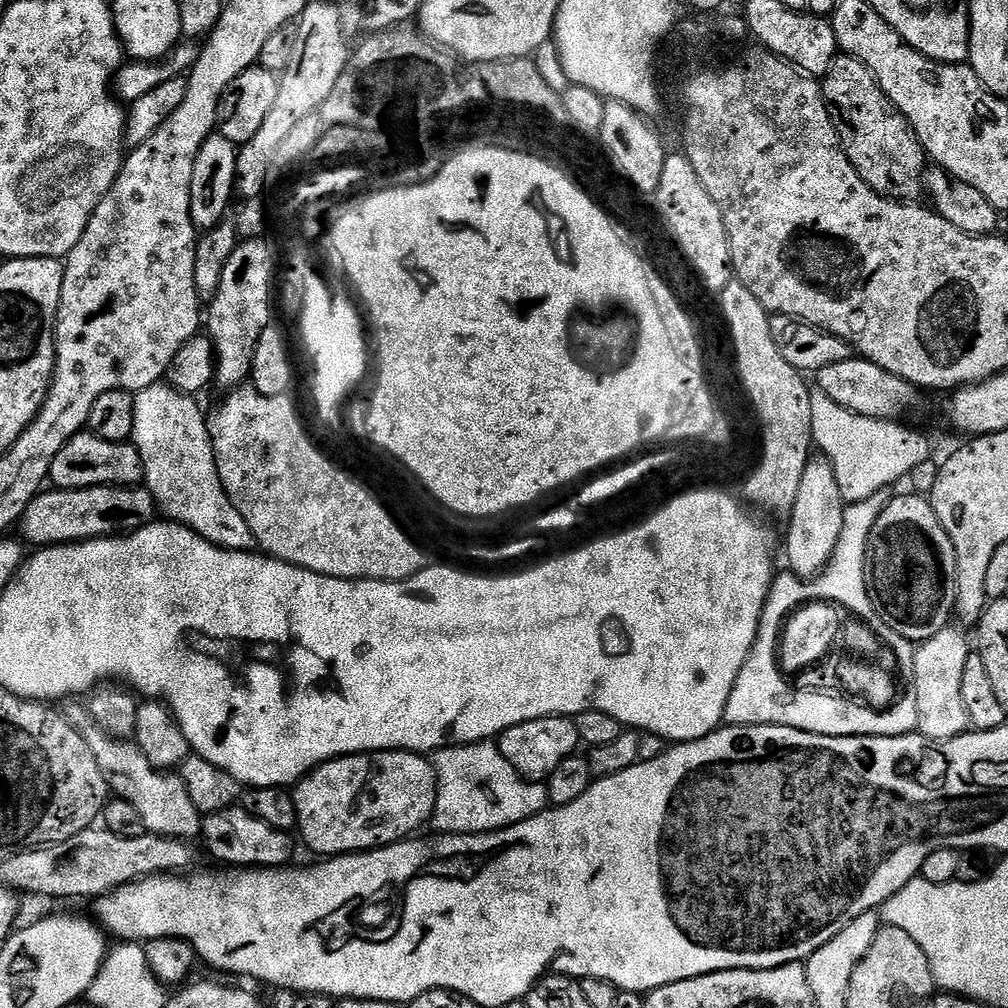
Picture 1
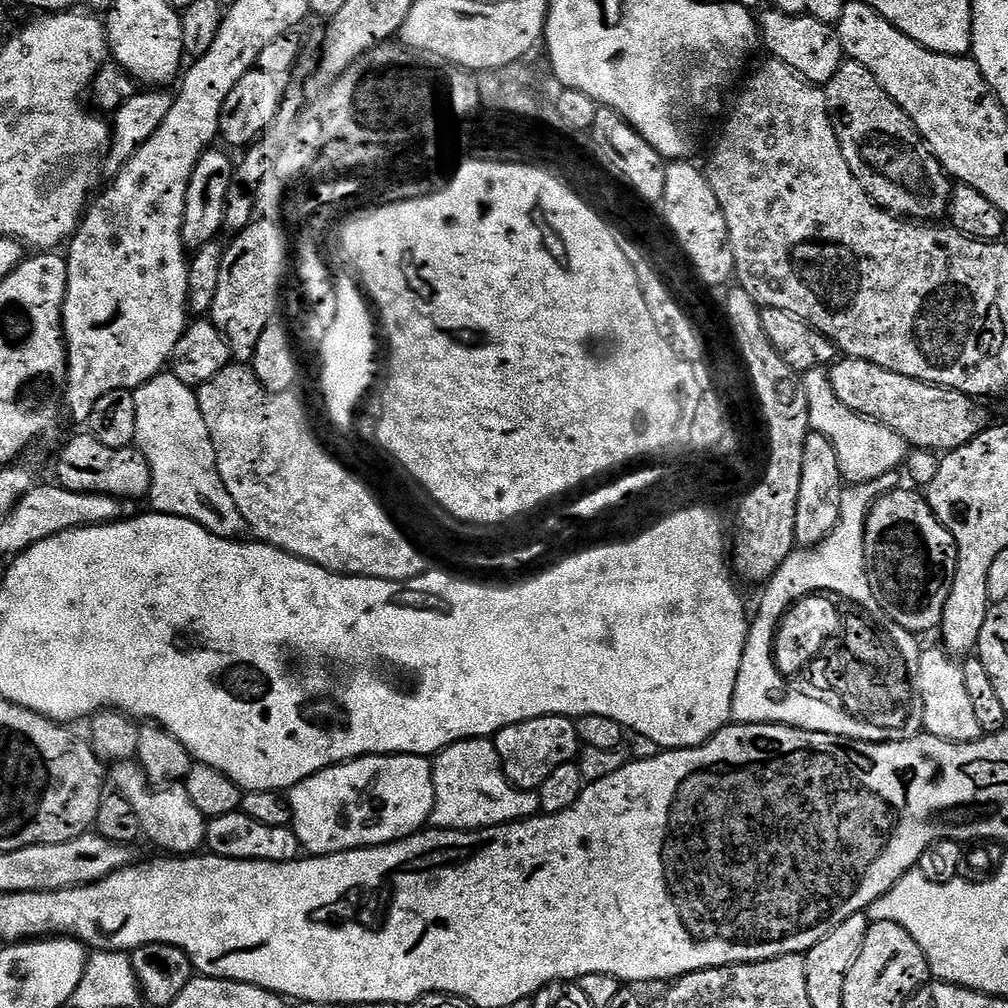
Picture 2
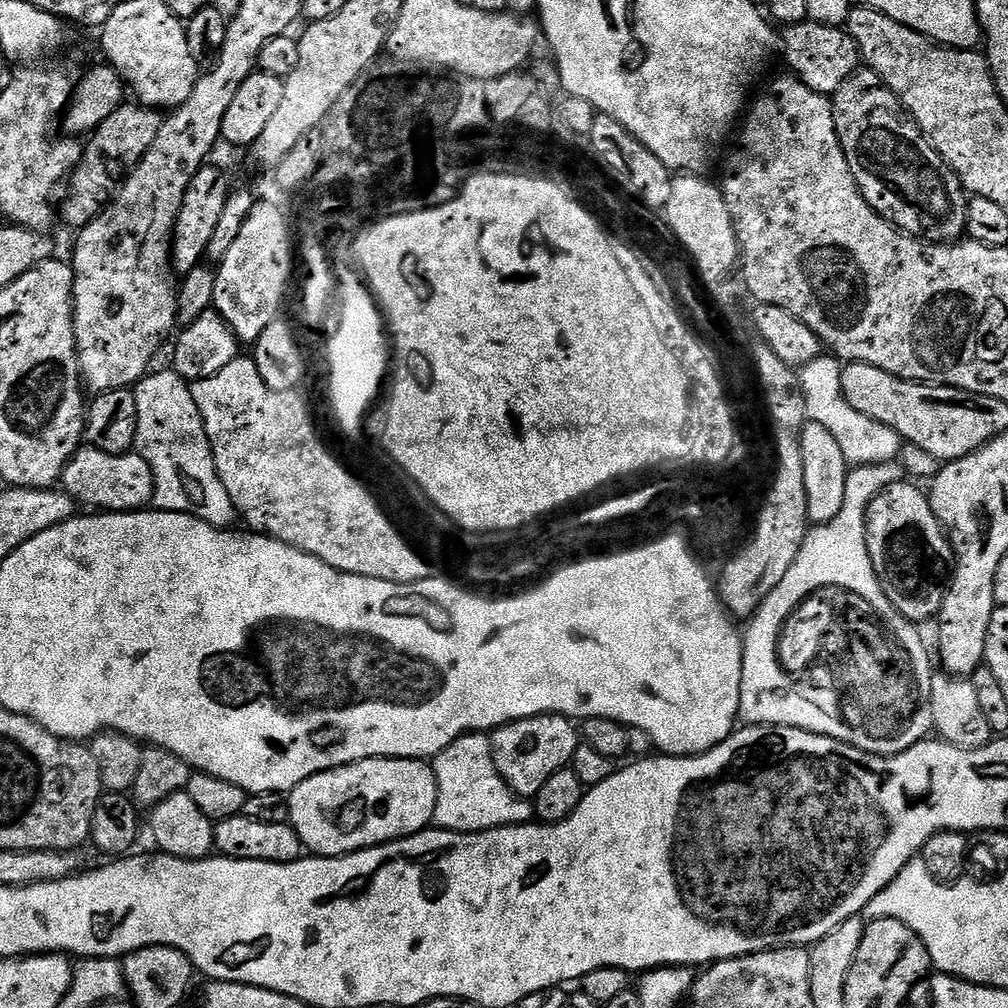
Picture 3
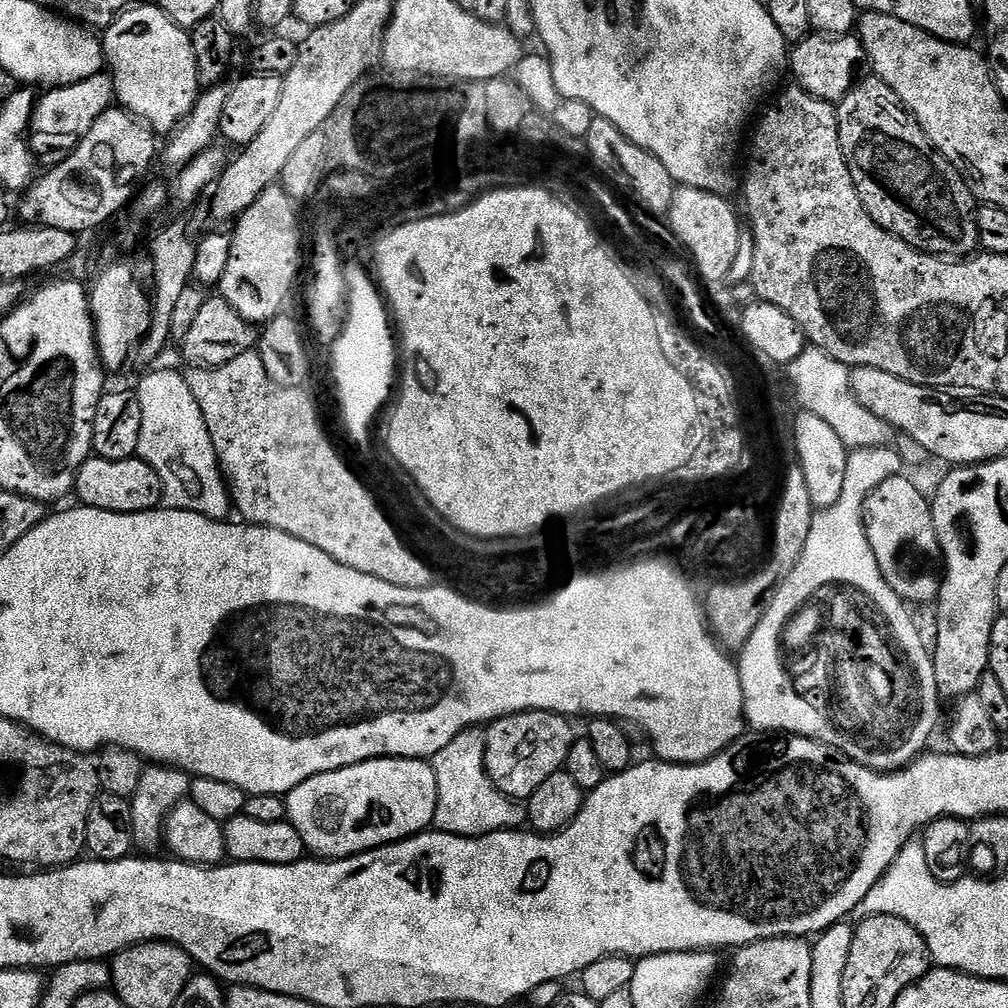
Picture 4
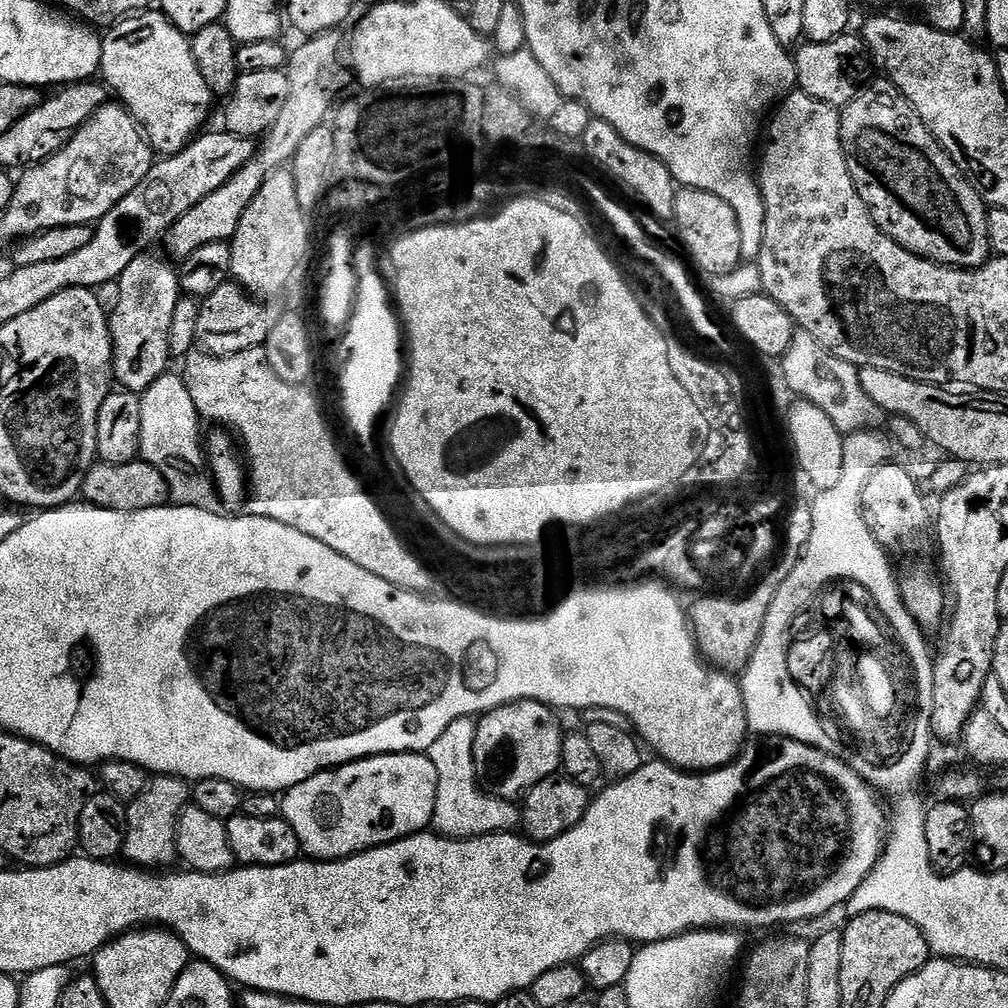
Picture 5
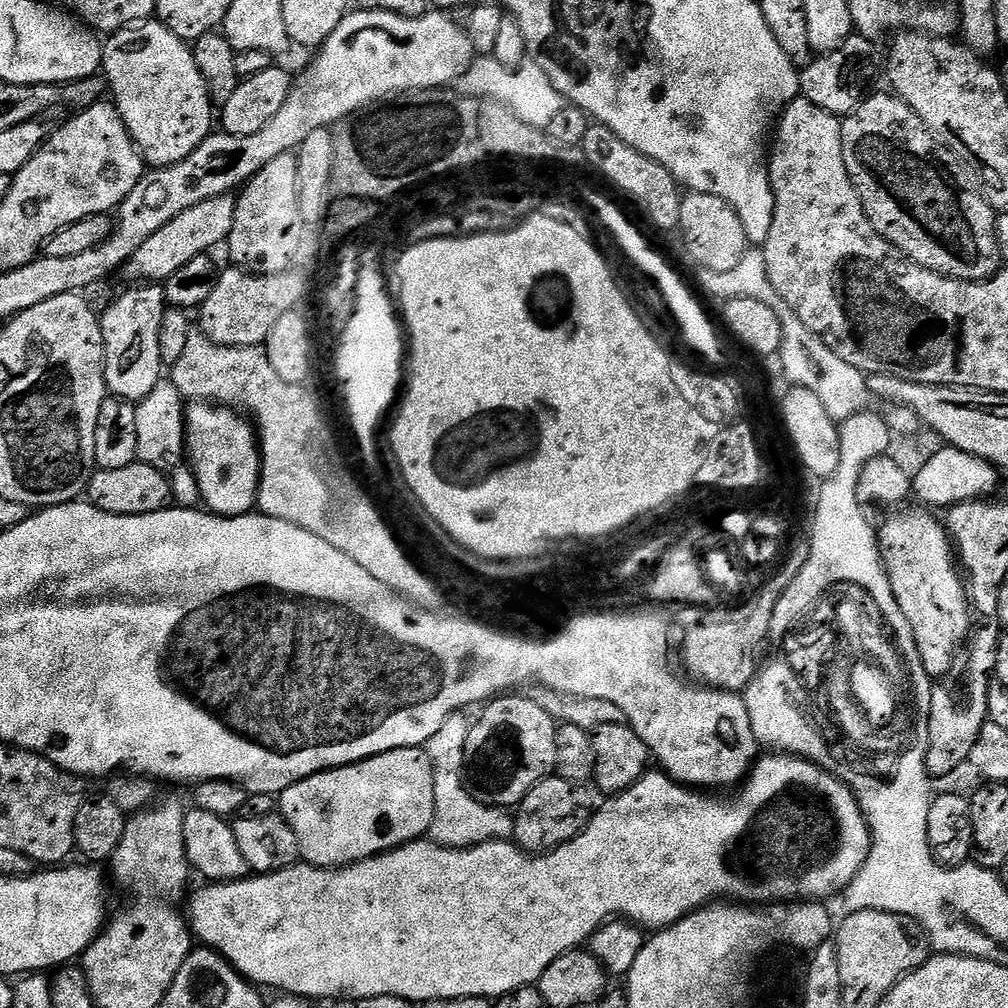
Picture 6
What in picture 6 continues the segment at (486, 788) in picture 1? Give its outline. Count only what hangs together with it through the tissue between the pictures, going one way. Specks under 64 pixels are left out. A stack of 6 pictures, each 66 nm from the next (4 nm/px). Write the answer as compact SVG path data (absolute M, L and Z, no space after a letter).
M457 714L446 718L438 734L434 734L426 745L434 770L434 818L430 839L433 844L440 844L444 848L473 848L491 840L508 840L516 825L511 811L478 802L468 790L464 755L472 724L464 716L467 715Z

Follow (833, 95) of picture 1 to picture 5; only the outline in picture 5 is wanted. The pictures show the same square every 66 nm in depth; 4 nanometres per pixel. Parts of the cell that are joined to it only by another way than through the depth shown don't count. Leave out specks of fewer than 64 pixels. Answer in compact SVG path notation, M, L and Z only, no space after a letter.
M878 80L869 83L840 113L840 137L846 166L870 218L874 218L880 231L898 242L898 246L923 260L932 260L949 268L981 268L993 255L984 197L948 157L944 147L935 140L930 129L921 122L910 102L905 100L891 80Z

